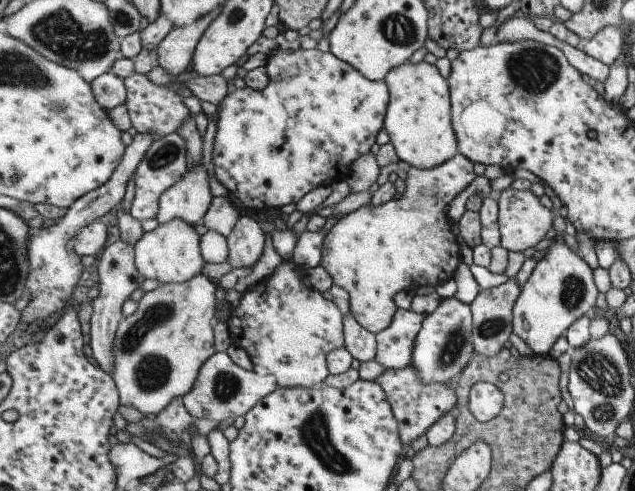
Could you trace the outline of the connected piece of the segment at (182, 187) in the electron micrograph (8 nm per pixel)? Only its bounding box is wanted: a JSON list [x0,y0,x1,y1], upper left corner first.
[156,160,214,227]

